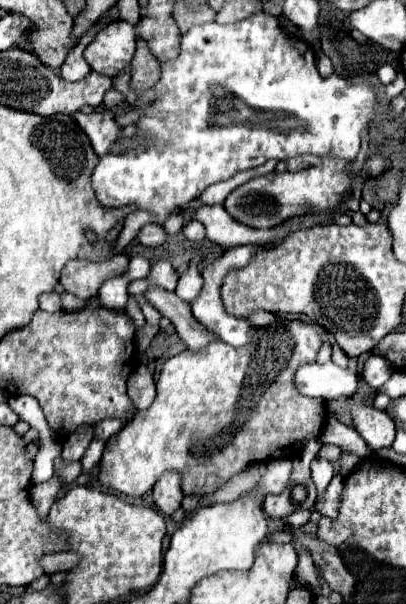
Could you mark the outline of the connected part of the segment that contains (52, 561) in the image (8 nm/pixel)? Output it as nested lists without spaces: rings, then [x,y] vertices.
[[[59,552],[59,554],[45,554],[39,564],[43,566],[45,574],[51,576],[55,572],[65,572],[69,568],[73,568],[75,564],[79,564],[79,556],[71,554],[71,552]]]

